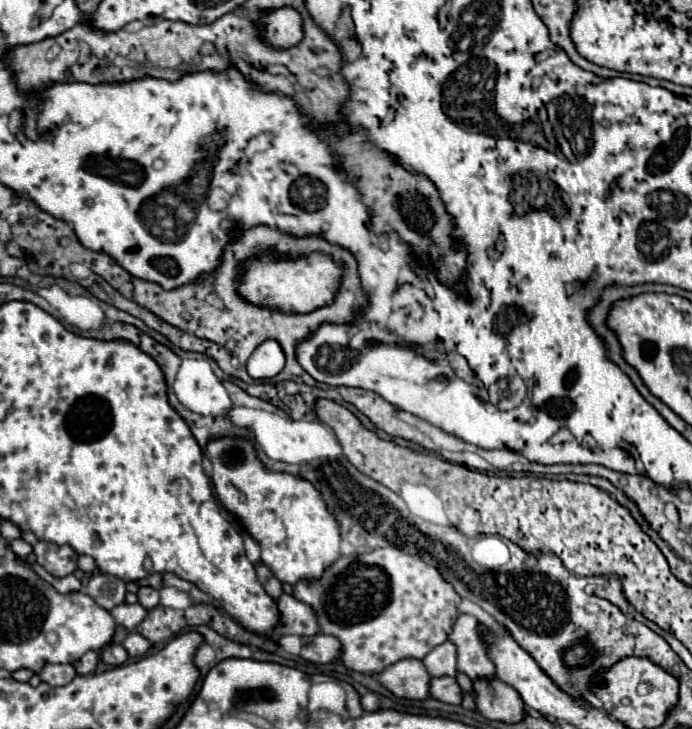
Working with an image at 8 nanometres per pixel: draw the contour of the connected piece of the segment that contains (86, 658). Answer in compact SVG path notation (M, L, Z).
M88 651L86 655L82 655L82 659L80 661L76 661L76 671L80 673L80 675L86 675L86 673L92 673L94 669L96 669L96 665L98 665L98 655L96 655L96 651Z

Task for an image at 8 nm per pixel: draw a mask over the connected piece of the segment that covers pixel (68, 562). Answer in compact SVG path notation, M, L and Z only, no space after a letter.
M38 541L34 553L36 561L54 577L66 577L78 569L78 553L70 545Z

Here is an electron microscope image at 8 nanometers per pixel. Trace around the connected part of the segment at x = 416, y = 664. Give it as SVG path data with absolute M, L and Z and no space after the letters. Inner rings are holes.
M404 659L388 665L378 675L378 681L392 691L396 697L404 699L426 699L430 675L420 659Z

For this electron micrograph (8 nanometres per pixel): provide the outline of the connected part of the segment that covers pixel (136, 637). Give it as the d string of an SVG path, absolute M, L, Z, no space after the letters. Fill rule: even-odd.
M128 633L126 639L122 641L124 649L128 651L128 655L134 659L134 657L142 657L148 653L148 647L150 643L140 635L140 633Z

